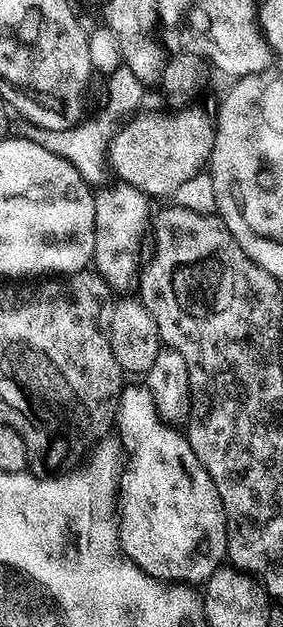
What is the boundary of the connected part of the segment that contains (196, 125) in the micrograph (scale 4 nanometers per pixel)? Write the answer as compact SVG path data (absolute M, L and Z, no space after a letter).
M180 109L174 115L145 113L131 117L111 137L107 147L107 164L120 182L132 185L148 198L167 197L179 193L181 183L193 179L211 160L213 151L213 121L203 109Z

